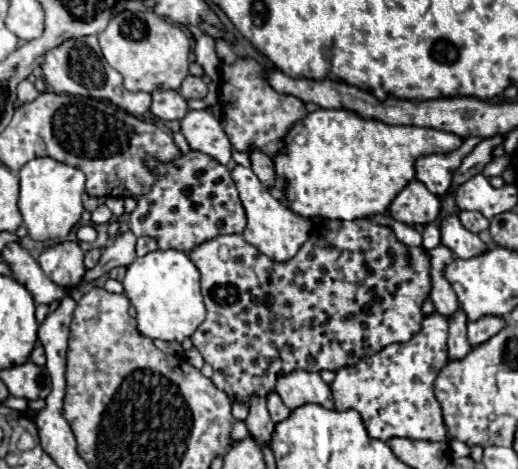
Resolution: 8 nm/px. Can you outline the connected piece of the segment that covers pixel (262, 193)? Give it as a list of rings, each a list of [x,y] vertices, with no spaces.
[[[240,164],[234,166],[232,170],[232,180],[238,188],[240,194],[240,202],[246,210],[246,228],[242,232],[244,240],[250,242],[252,246],[256,246],[262,254],[266,254],[270,260],[276,262],[286,262],[290,258],[296,256],[296,252],[300,250],[300,246],[308,240],[308,232],[312,228],[312,222],[304,216],[298,216],[296,212],[288,210],[286,206],[282,206],[256,178],[256,174],[250,168],[244,168]]]

